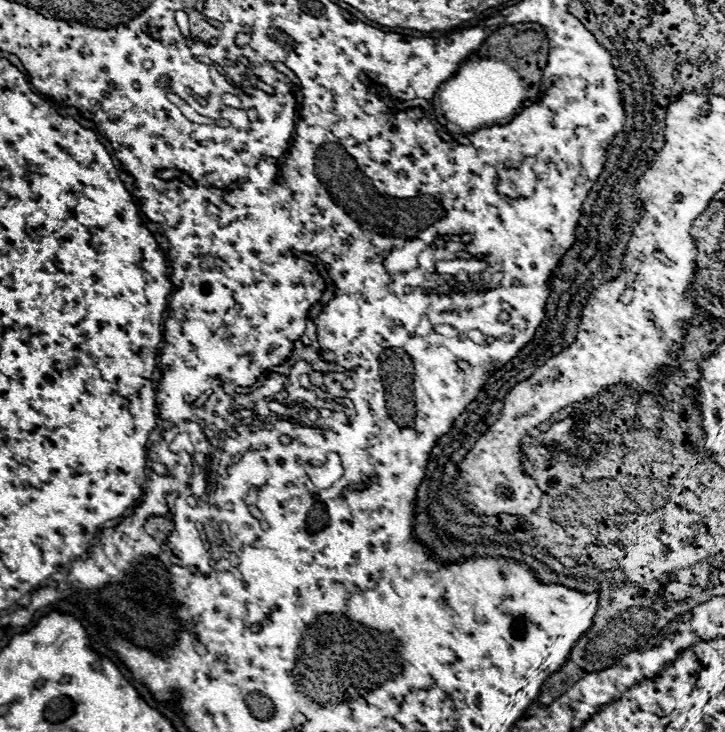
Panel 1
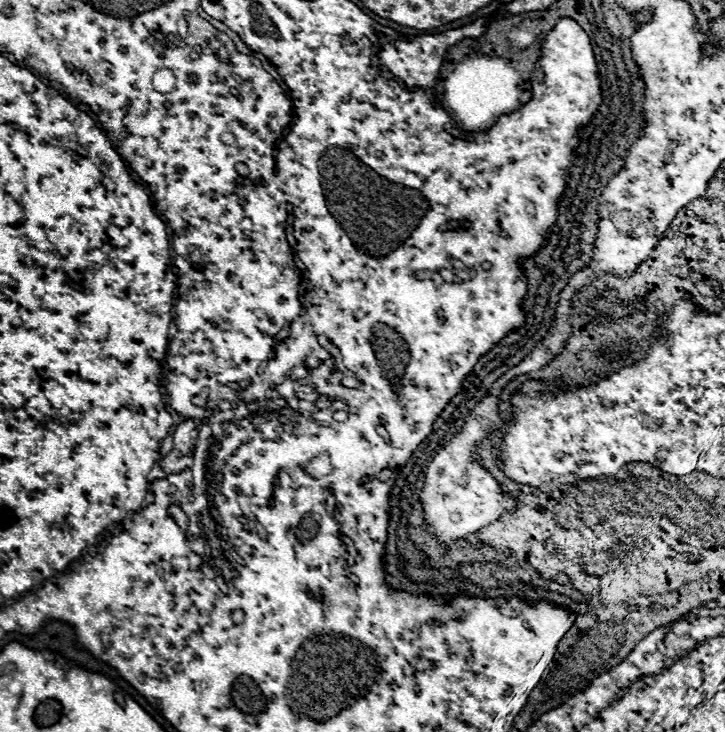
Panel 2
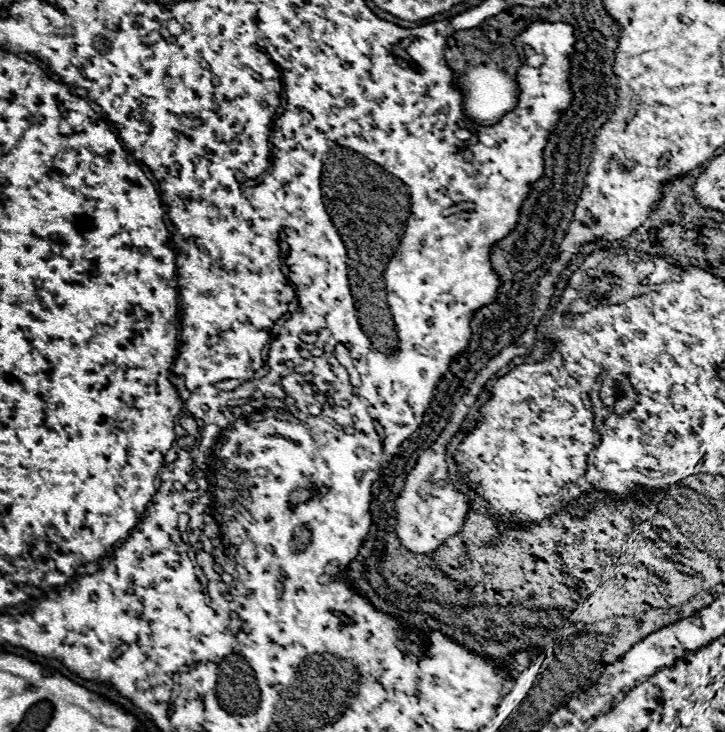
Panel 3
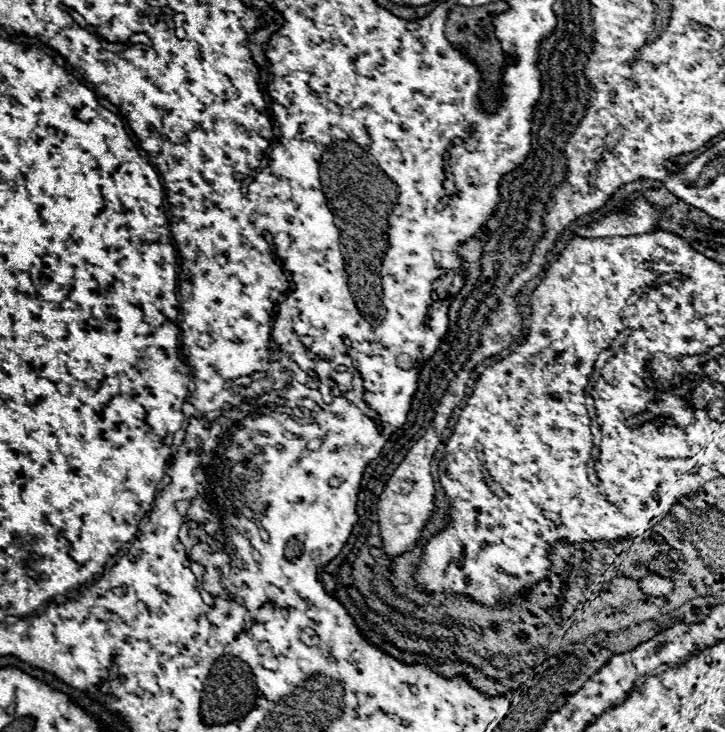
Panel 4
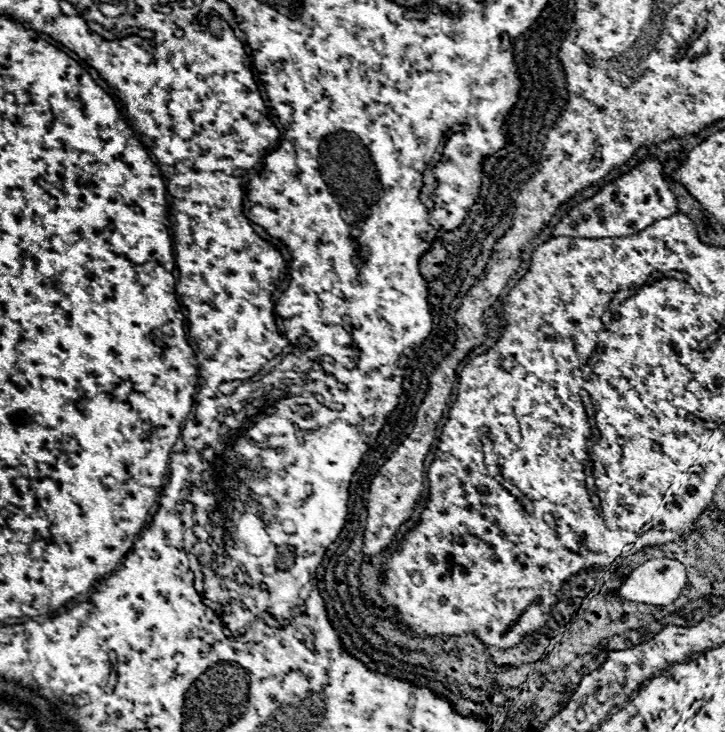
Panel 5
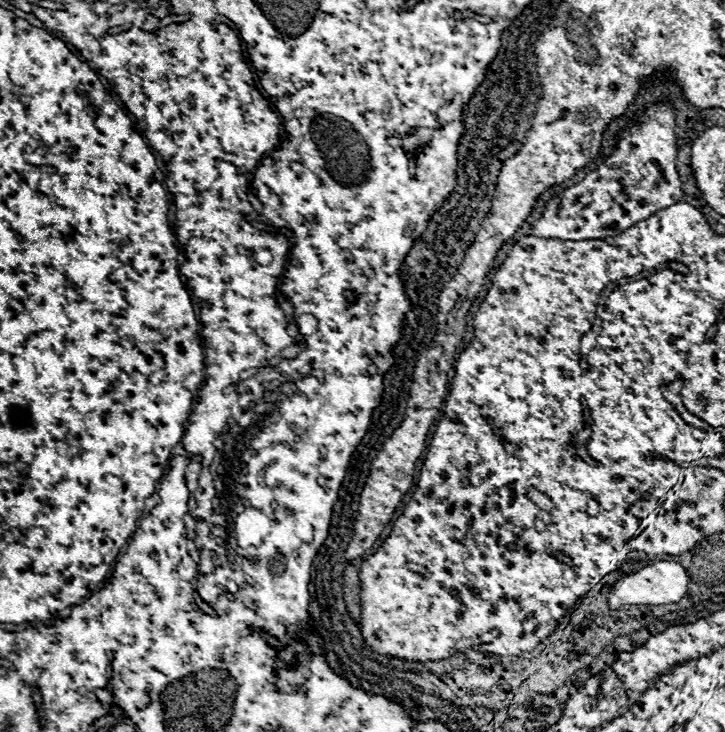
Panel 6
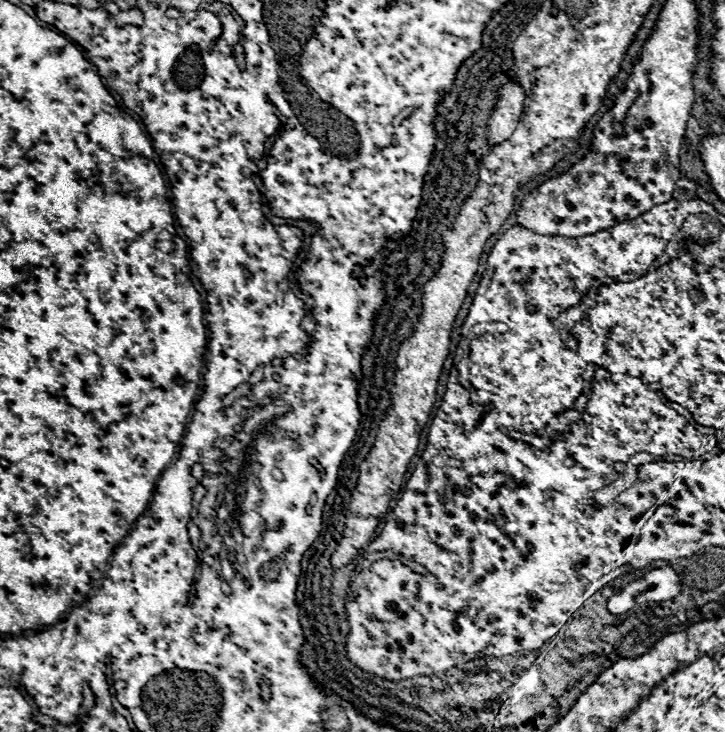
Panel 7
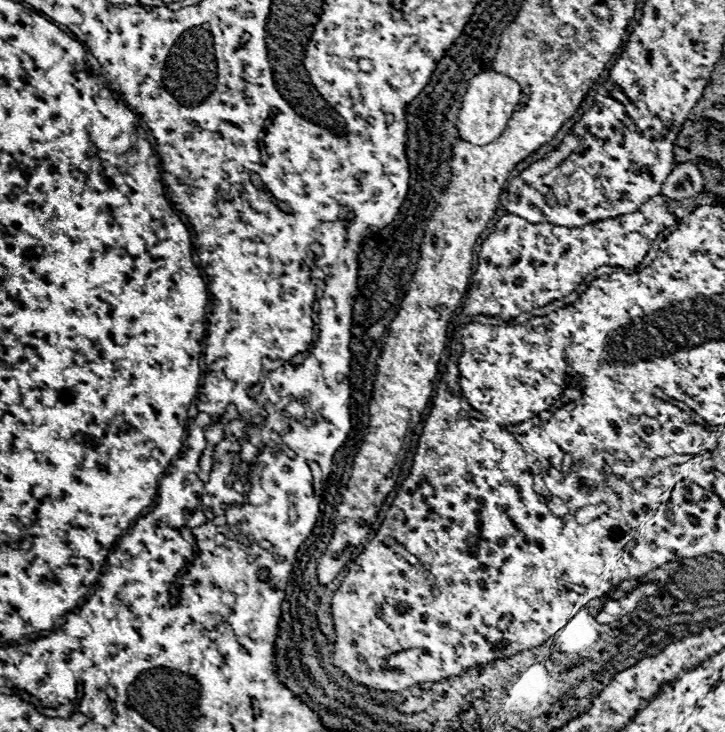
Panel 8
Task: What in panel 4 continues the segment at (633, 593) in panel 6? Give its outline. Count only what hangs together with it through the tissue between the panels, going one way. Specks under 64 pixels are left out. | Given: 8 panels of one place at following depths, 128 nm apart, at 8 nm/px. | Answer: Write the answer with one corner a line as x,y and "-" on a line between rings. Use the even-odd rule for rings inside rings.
646,572
646,576
638,580
638,590
646,596
666,598
668,594
672,594
674,582
668,576
662,576
658,572

